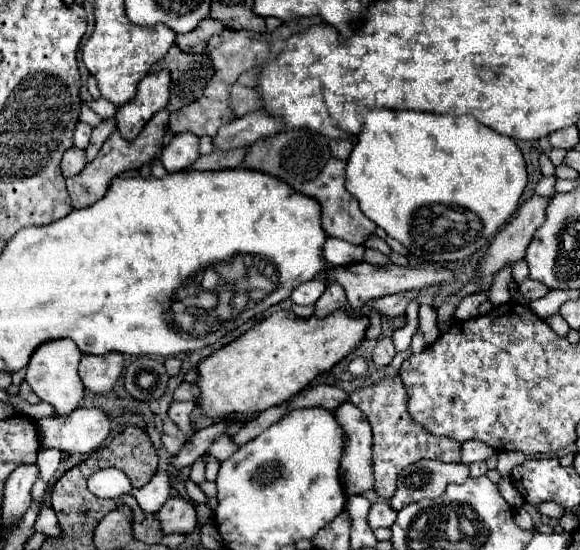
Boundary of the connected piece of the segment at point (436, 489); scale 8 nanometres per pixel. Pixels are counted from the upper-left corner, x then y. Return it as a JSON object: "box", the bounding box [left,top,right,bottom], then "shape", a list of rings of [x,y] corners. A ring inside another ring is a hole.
{"box":[391,460,469,512],"shape":[[[421,460],[407,466],[397,480],[397,492],[391,498],[391,508],[399,512],[411,502],[423,498],[437,498],[445,492],[447,484],[463,484],[469,478],[467,464],[443,464],[437,460]]]}

